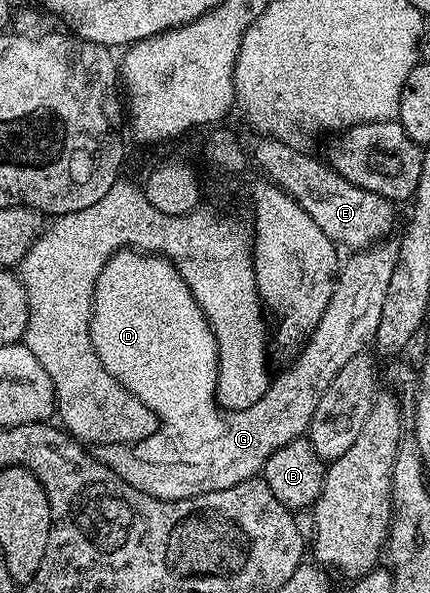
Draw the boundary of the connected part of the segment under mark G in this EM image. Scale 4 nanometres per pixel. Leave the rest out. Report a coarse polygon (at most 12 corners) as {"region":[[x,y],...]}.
{"region":[[397,243],[340,264],[297,360],[218,427],[92,448],[183,501],[264,472],[376,340]]}

